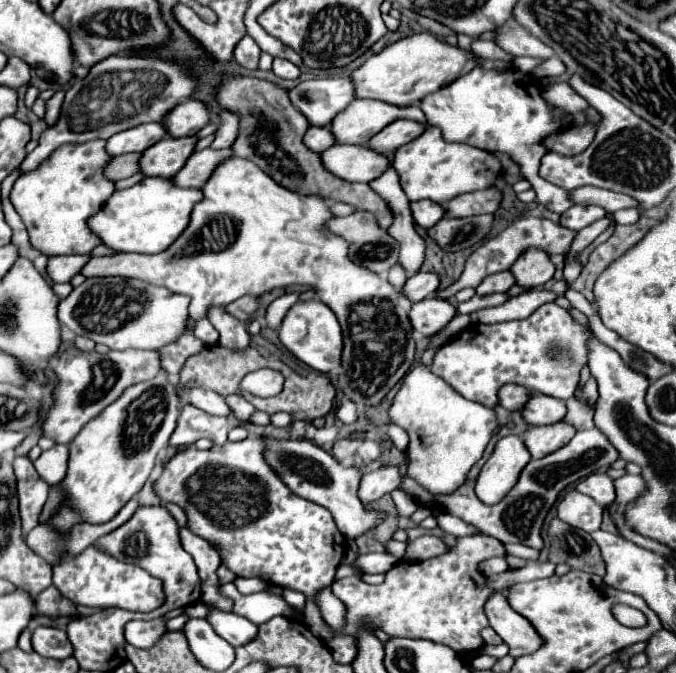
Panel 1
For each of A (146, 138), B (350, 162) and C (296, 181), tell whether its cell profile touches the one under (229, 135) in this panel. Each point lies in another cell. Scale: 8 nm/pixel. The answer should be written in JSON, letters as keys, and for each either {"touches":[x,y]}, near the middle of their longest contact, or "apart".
{"A":"apart","B":"apart","C":{"touches":[239,125]}}

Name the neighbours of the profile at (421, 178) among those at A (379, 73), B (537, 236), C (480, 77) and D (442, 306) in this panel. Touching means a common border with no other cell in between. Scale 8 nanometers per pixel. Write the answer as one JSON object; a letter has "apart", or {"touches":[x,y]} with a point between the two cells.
{"A":"apart","B":"apart","C":{"touches":[459,142]},"D":"apart"}

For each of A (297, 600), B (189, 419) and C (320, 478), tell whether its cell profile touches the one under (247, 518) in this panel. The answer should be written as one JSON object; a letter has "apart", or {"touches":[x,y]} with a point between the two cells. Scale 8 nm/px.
{"A":{"touches":[301,593]},"B":{"touches":[222,443]},"C":{"touches":[300,495]}}

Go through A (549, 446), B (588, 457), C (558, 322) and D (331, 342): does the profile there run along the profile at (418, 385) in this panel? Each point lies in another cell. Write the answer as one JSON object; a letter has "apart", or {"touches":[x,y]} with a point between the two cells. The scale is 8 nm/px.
{"A":"apart","B":{"touches":[428,491]},"C":{"touches":[457,392]},"D":"apart"}

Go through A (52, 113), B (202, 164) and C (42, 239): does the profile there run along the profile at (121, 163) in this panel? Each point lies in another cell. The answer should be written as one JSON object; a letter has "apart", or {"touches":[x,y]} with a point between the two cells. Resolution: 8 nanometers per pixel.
{"A":"apart","B":"apart","C":{"touches":[104,171]}}

